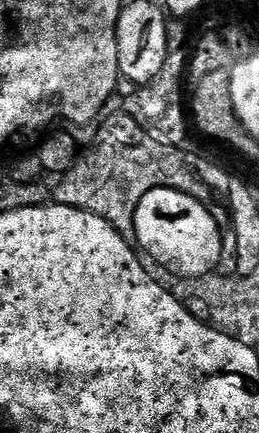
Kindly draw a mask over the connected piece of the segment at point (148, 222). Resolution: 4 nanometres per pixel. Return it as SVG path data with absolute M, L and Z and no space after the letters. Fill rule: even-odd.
M168 186L149 188L142 197L138 197L137 210L134 212L135 232L142 251L146 250L154 258L156 265L169 270L181 278L204 278L216 271L221 262L221 230L213 219L213 214L206 203L187 196L181 190L171 190Z

